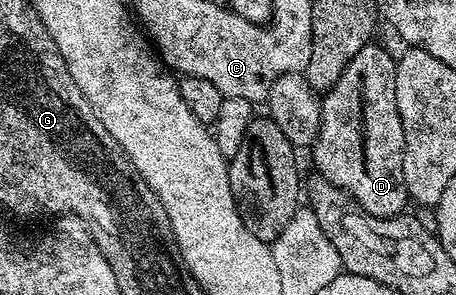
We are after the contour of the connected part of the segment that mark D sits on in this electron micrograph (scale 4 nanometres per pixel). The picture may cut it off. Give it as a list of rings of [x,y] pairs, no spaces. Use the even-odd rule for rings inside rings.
[[[371,43],[362,48],[362,55],[352,64],[360,71],[360,89],[364,91],[366,101],[366,145],[362,147],[362,155],[342,155],[340,133],[336,135],[334,113],[330,113],[332,107],[322,107],[318,137],[312,146],[314,165],[318,168],[315,170],[317,176],[328,179],[328,183],[354,197],[364,211],[377,217],[396,217],[408,205],[402,166],[402,150],[406,148],[404,127],[396,107],[396,61],[393,56],[390,58],[388,50]],[[352,161],[362,161],[362,165],[354,167]]]

